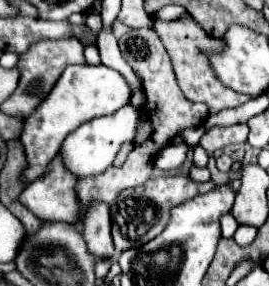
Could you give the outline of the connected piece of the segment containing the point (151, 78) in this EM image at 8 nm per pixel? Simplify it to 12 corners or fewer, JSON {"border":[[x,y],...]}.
{"border":[[151,28],[119,38],[147,102],[121,168],[79,180],[81,206],[111,204],[151,178],[153,160],[181,128],[207,120],[187,100]]}

